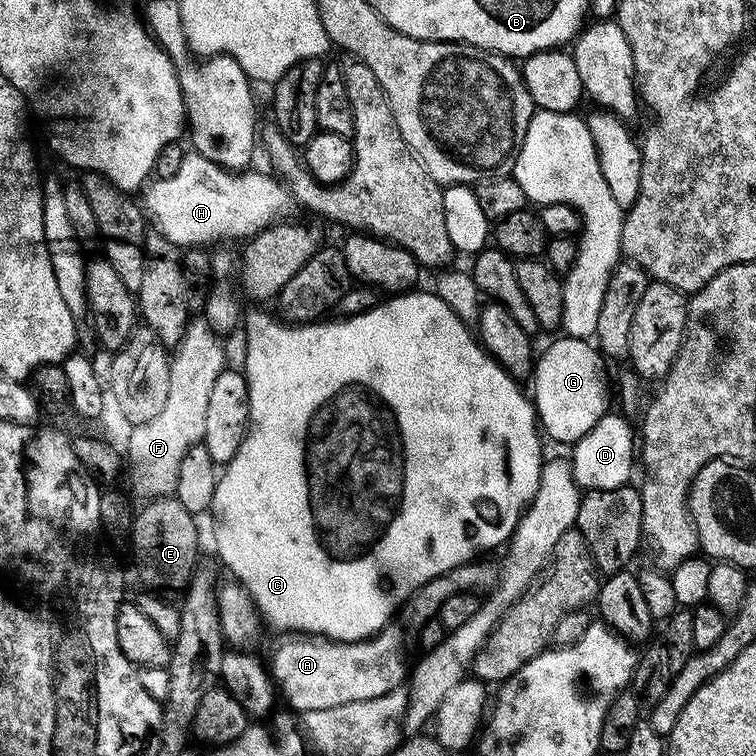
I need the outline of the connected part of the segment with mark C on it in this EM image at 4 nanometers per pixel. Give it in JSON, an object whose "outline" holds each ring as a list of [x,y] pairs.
{"outline":[[[409,290],[403,294],[393,295],[385,299],[374,310],[366,314],[349,316],[347,318],[332,318],[327,322],[313,322],[311,324],[290,324],[283,319],[271,316],[268,312],[252,312],[243,317],[242,332],[248,335],[248,341],[244,344],[244,364],[242,371],[249,384],[250,394],[250,414],[248,415],[248,432],[244,435],[242,446],[238,454],[228,464],[223,465],[216,481],[214,498],[210,509],[210,517],[216,523],[216,552],[220,555],[220,560],[232,571],[231,579],[250,594],[250,598],[256,604],[256,610],[260,613],[261,621],[272,628],[277,628],[280,634],[307,634],[310,636],[324,636],[328,640],[341,640],[342,642],[354,642],[355,640],[365,640],[370,638],[375,632],[381,632],[388,624],[388,621],[400,611],[410,597],[434,578],[454,570],[458,566],[475,561],[480,551],[488,552],[491,548],[496,548],[500,543],[503,545],[512,537],[512,532],[516,528],[520,517],[525,508],[535,496],[538,490],[540,471],[545,465],[545,457],[540,457],[540,440],[542,432],[538,427],[536,409],[533,401],[520,393],[521,385],[512,379],[512,376],[499,362],[493,360],[484,351],[479,339],[470,331],[470,328],[462,323],[456,316],[454,310],[450,308],[436,295],[435,291],[420,292],[421,290]]]}

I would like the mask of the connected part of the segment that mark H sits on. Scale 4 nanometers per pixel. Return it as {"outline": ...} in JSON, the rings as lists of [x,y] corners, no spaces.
{"outline":[[[194,150],[189,151],[174,178],[153,179],[143,189],[142,211],[151,227],[153,224],[159,235],[177,246],[212,246],[217,242],[232,242],[228,240],[235,236],[251,238],[290,205],[290,193],[275,175],[252,171],[237,174],[210,162],[210,158],[202,158]]]}

